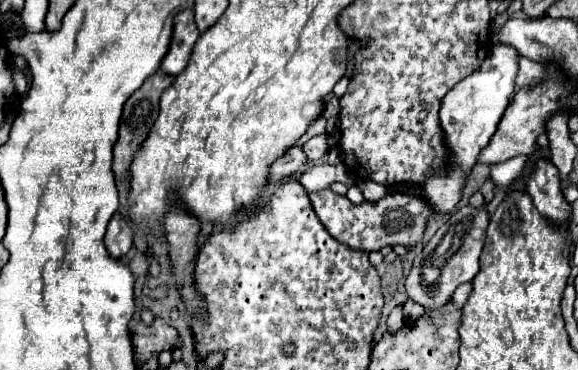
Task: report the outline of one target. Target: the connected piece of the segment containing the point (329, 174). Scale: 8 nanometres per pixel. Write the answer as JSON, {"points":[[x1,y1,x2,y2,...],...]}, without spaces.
{"points":[[322,164,322,166,310,166,304,170,300,184,308,190,308,192,316,192,316,190,324,190,328,188,332,182,344,182,344,184,354,184,354,180,350,178,346,166,330,166,330,164]]}

